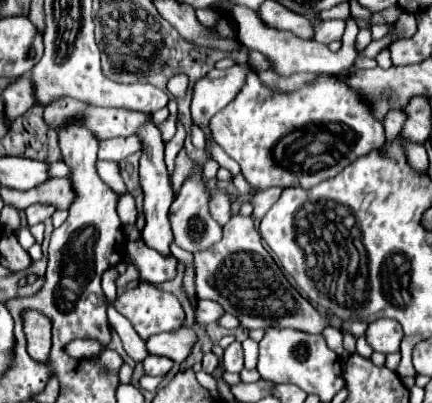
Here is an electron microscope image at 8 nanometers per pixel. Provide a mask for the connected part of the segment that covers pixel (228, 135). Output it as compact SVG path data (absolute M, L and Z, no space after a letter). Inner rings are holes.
M250 70L236 99L210 119L210 131L214 141L238 161L244 179L254 191L264 191L272 185L300 185L308 189L334 177L356 157L382 145L386 139L384 127L368 101L364 101L364 95L328 73L318 73L312 85L304 85L296 93L276 93ZM298 131L308 133L306 139L284 139L298 137Z

